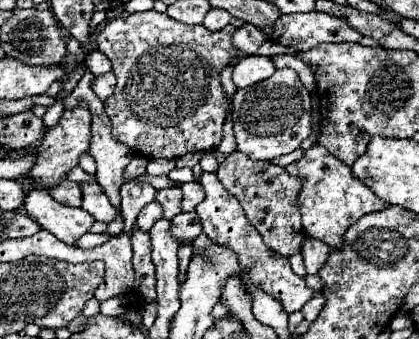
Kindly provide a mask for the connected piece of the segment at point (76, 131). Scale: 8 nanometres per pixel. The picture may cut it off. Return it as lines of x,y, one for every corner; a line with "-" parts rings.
80,103
74,109
64,109
60,121
52,129
48,129
44,133
42,151
40,151
40,145
36,149
36,167
32,167
30,175
36,177
38,181
34,181
32,187
44,189
46,185
56,185
62,179
66,179
66,173
78,163
78,157
88,151
90,139
92,139
92,133
90,133
90,111
88,111
88,105

